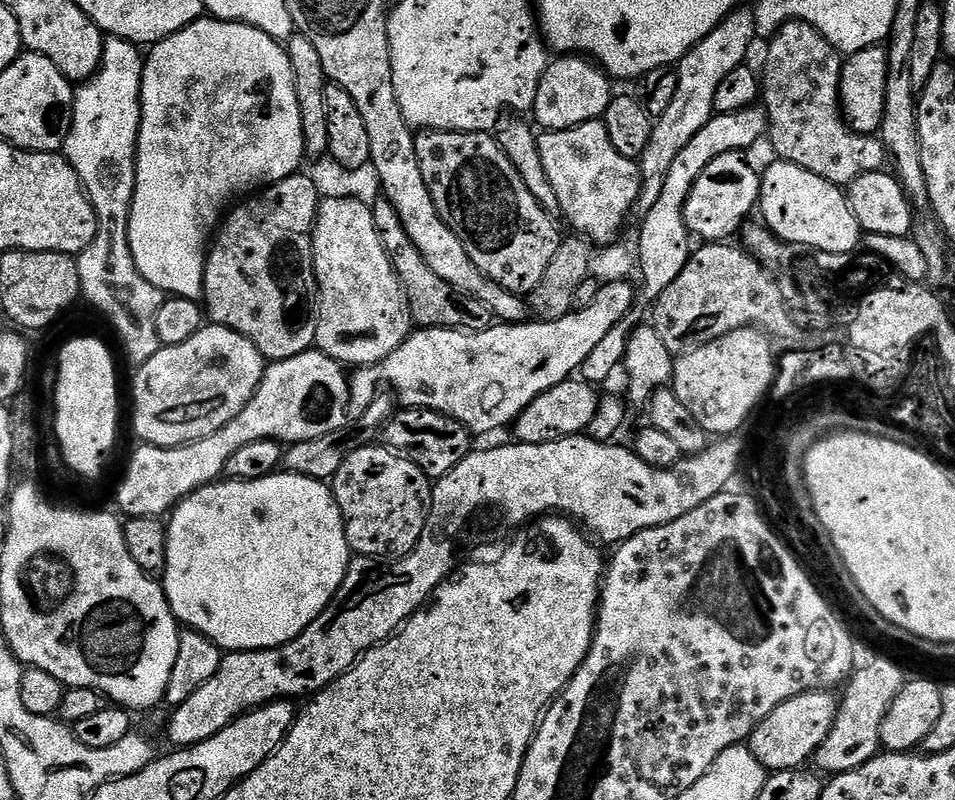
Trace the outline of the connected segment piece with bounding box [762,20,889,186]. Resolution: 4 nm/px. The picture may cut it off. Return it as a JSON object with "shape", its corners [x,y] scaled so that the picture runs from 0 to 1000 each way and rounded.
{"shape":[[[843,25],[823,26],[803,55],[800,90],[798,85],[798,133],[804,140],[804,164],[812,194],[831,208],[840,208],[840,213],[848,213],[848,218],[857,218],[857,223],[865,223],[865,228],[881,233],[891,233],[903,218],[923,214],[927,209],[926,200],[928,205],[931,199],[925,175],[917,168],[892,164],[884,149],[880,133],[880,99],[884,86],[881,65]]]}

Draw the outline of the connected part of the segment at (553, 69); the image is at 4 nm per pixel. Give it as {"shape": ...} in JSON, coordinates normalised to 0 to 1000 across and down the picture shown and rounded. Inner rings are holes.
{"shape":[[[607,68],[583,69],[568,93],[556,144],[561,144],[560,154],[572,165],[597,163],[601,158],[609,158],[609,153],[627,150],[641,126],[641,105],[642,96],[619,74]]]}

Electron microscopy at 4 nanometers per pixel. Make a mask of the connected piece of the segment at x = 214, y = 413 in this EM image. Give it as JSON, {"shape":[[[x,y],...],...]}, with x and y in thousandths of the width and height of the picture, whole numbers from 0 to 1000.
{"shape":[[[219,404],[210,410],[207,418],[203,418],[203,423],[199,423],[199,428],[191,428],[186,433],[178,433],[177,435],[169,433],[161,443],[161,448],[157,448],[152,455],[148,455],[141,461],[142,476],[138,480],[138,530],[142,534],[143,543],[148,545],[149,549],[147,550],[152,556],[160,555],[166,560],[185,560],[232,538],[232,533],[237,533],[237,528],[244,525],[260,506],[262,498],[270,488],[270,483],[274,478],[277,459],[277,448],[266,428],[262,428],[253,418],[249,418],[245,413],[235,410],[231,405]]]}

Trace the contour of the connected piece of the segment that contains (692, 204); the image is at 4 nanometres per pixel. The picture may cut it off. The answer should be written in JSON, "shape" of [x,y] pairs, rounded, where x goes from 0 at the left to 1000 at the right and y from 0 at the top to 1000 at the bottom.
{"shape":[[[761,190],[748,198],[735,218],[731,218],[731,228],[725,230],[723,248],[716,259],[716,276],[721,291],[737,303],[762,303],[766,294],[780,284],[783,269],[793,264],[796,253],[795,214],[787,211],[779,190]]]}

